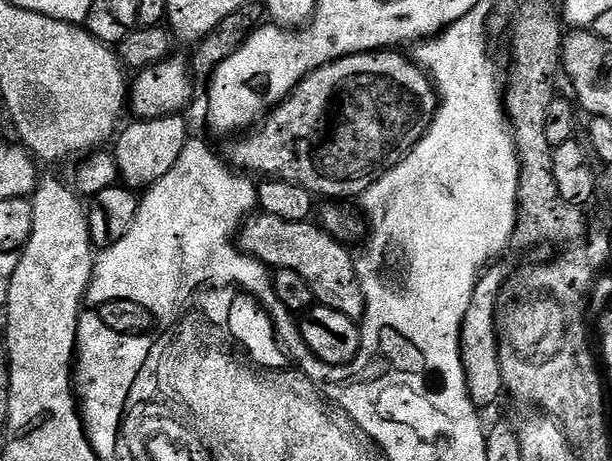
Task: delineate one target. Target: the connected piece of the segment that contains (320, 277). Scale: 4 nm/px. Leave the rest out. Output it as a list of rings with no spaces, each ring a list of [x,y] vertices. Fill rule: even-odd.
[[[256,214],[244,221],[238,233],[238,247],[244,255],[255,256],[269,269],[295,270],[302,274],[317,305],[338,310],[338,314],[346,314],[351,320],[363,321],[366,301],[361,277],[356,277],[356,264],[344,249],[347,247],[324,231],[319,223],[282,222],[282,218]]]

